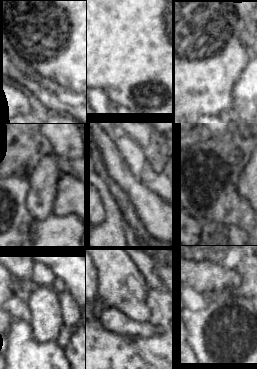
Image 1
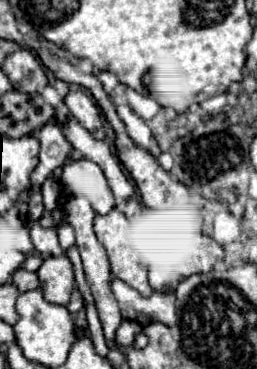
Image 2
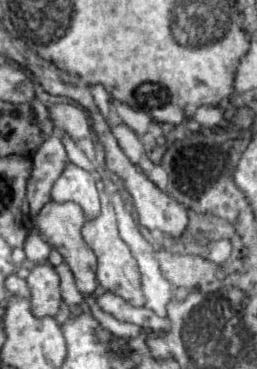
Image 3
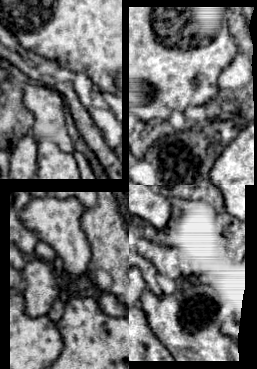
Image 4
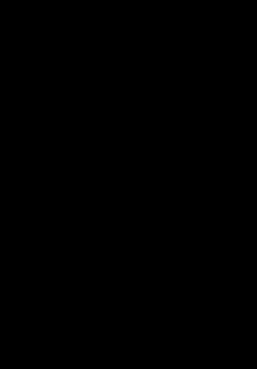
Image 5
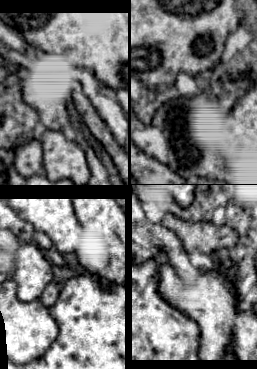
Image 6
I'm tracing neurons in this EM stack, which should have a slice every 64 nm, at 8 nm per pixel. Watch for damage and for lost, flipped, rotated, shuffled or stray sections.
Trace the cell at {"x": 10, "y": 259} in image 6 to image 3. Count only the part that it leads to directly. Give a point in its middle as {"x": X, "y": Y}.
{"x": 14, "y": 284}

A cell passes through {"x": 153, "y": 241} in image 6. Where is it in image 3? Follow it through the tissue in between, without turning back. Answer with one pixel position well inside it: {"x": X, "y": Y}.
{"x": 115, "y": 259}

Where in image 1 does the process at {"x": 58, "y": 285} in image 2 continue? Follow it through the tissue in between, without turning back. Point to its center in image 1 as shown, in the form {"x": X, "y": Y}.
{"x": 46, "y": 313}

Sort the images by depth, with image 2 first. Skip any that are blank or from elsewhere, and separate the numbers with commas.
2, 3, 1, 4, 6

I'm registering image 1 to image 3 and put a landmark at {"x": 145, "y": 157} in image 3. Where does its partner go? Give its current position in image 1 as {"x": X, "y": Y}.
{"x": 151, "y": 165}

